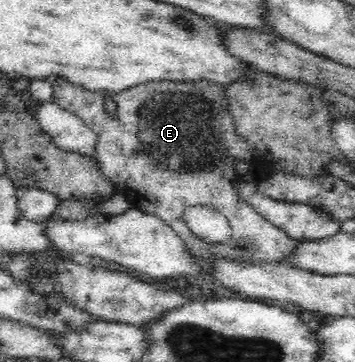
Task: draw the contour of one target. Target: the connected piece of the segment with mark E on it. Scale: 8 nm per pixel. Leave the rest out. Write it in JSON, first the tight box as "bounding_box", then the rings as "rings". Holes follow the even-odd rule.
{"bounding_box":[52,80,300,264],"rings":[[[52,80],[52,86],[54,89],[53,102],[68,110],[69,112],[75,113],[87,126],[92,127],[93,131],[96,132],[98,136],[97,144],[97,156],[98,160],[101,161],[99,164],[100,173],[109,182],[113,183],[114,190],[117,194],[121,194],[126,197],[130,202],[131,206],[137,207],[145,212],[150,212],[151,214],[157,215],[159,218],[163,219],[167,225],[173,227],[175,232],[186,240],[187,246],[190,248],[191,254],[196,257],[207,260],[234,260],[238,264],[259,264],[259,263],[285,263],[290,264],[291,256],[298,252],[300,239],[296,239],[285,232],[283,229],[276,227],[271,224],[268,220],[265,220],[263,216],[257,214],[244,200],[236,193],[235,187],[235,175],[237,174],[237,168],[235,167],[235,160],[246,160],[248,163],[251,162],[252,158],[257,156],[257,151],[254,150],[247,144],[244,140],[241,140],[237,135],[234,134],[234,124],[230,114],[227,110],[227,101],[225,101],[225,88],[218,87],[217,89],[209,89],[208,83],[191,83],[191,82],[178,82],[172,83],[169,81],[143,84],[143,88],[131,88],[131,92],[121,92],[121,94],[115,94],[115,96],[104,96],[101,93],[91,93],[88,91],[83,91],[83,89],[76,88],[75,86],[68,83],[66,80]],[[196,204],[211,206],[217,212],[226,216],[231,223],[231,228],[233,229],[233,234],[229,238],[229,242],[225,244],[209,244],[208,242],[203,242],[200,238],[197,238],[191,231],[190,228],[185,224],[183,218],[183,211],[188,206],[193,206]]]}

